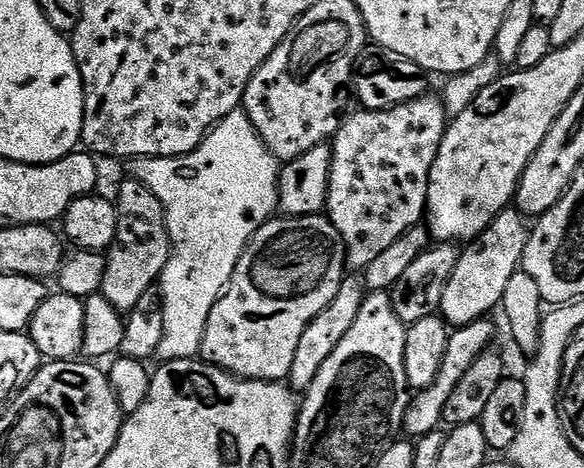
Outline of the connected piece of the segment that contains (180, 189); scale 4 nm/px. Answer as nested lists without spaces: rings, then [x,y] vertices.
[[[238,109],[232,111],[227,117],[223,117],[221,122],[205,136],[205,139],[197,146],[196,151],[187,153],[186,155],[174,155],[171,159],[158,159],[156,157],[138,157],[128,164],[128,174],[139,180],[147,189],[151,189],[151,193],[155,193],[155,197],[159,197],[159,201],[165,210],[165,224],[169,230],[169,246],[171,254],[167,265],[163,269],[159,280],[159,298],[161,300],[161,315],[163,317],[163,337],[159,342],[156,351],[158,360],[170,363],[176,359],[195,359],[200,356],[201,342],[203,341],[203,333],[207,329],[207,321],[211,317],[211,309],[217,304],[217,299],[222,291],[229,283],[229,278],[233,275],[235,265],[239,261],[239,257],[245,252],[245,247],[249,243],[249,238],[270,219],[274,218],[275,212],[279,207],[277,197],[277,177],[279,174],[279,161],[267,149],[267,145],[257,136],[256,129],[251,125],[251,121],[245,116],[244,110]]]

